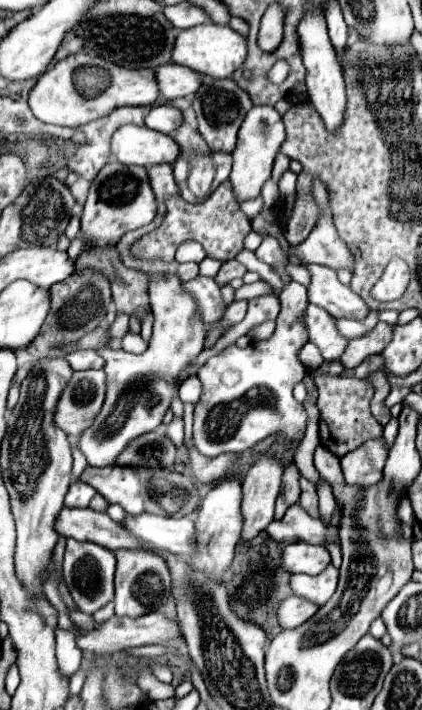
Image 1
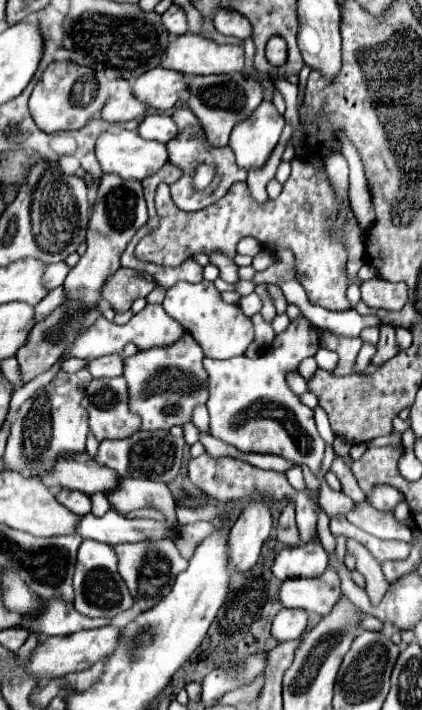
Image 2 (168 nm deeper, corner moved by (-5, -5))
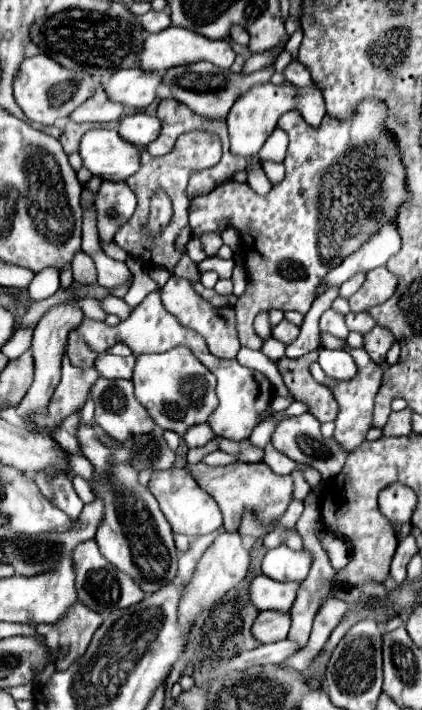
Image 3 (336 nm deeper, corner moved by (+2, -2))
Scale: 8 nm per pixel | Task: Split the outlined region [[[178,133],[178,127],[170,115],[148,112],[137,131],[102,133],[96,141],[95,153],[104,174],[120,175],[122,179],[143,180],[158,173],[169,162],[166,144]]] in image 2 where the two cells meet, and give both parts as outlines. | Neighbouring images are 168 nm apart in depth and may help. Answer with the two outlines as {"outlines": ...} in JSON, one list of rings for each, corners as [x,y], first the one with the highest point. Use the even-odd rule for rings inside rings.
{"outlines":[[[[148,112],[140,126],[137,127],[137,132],[143,139],[167,144],[178,133],[178,127],[174,124],[172,116]]],[[[137,131],[102,133],[96,141],[95,153],[104,174],[120,175],[122,179],[143,180],[145,177],[158,173],[169,162],[166,144],[143,139]]]]}

